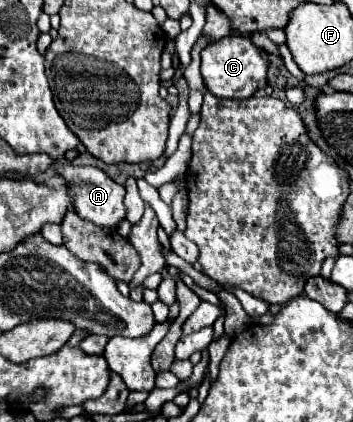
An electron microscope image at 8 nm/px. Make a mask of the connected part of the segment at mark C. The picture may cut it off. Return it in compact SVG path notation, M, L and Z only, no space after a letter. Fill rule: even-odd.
M227 35L201 51L201 75L207 91L217 97L249 99L257 91L259 83L263 83L267 77L267 59L263 57L263 51L251 43L249 37Z

